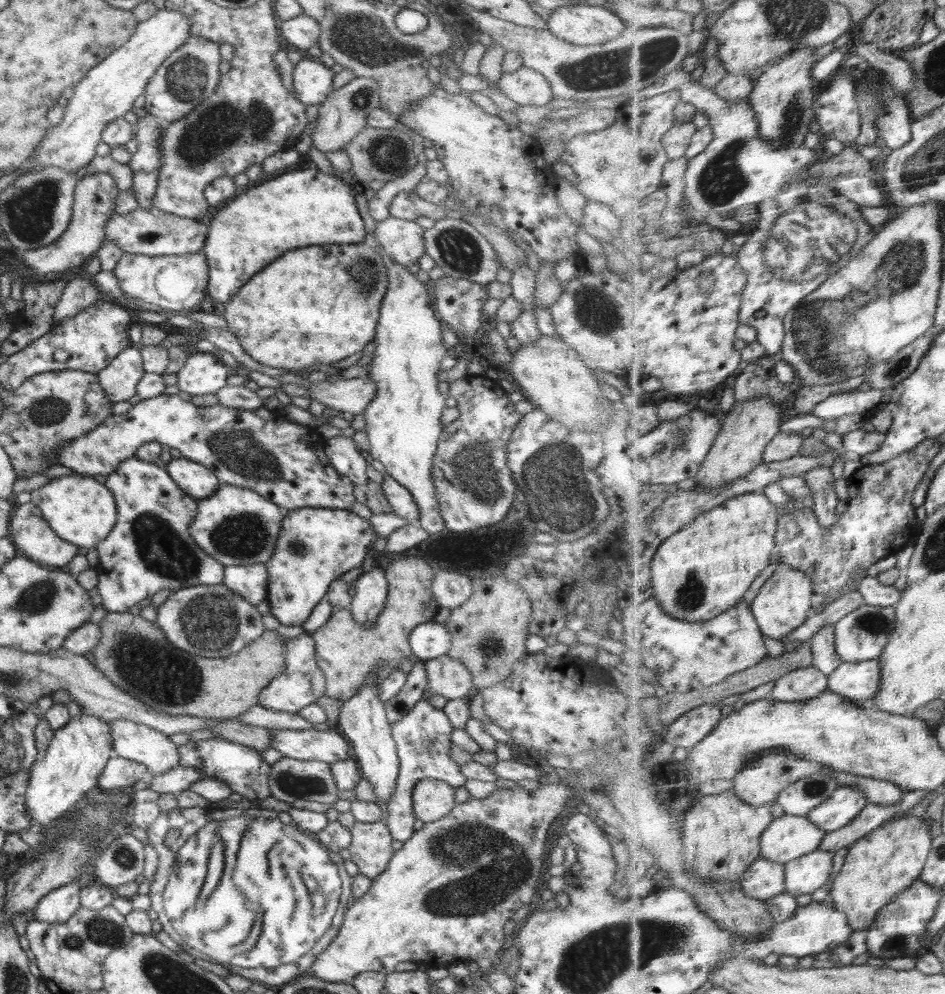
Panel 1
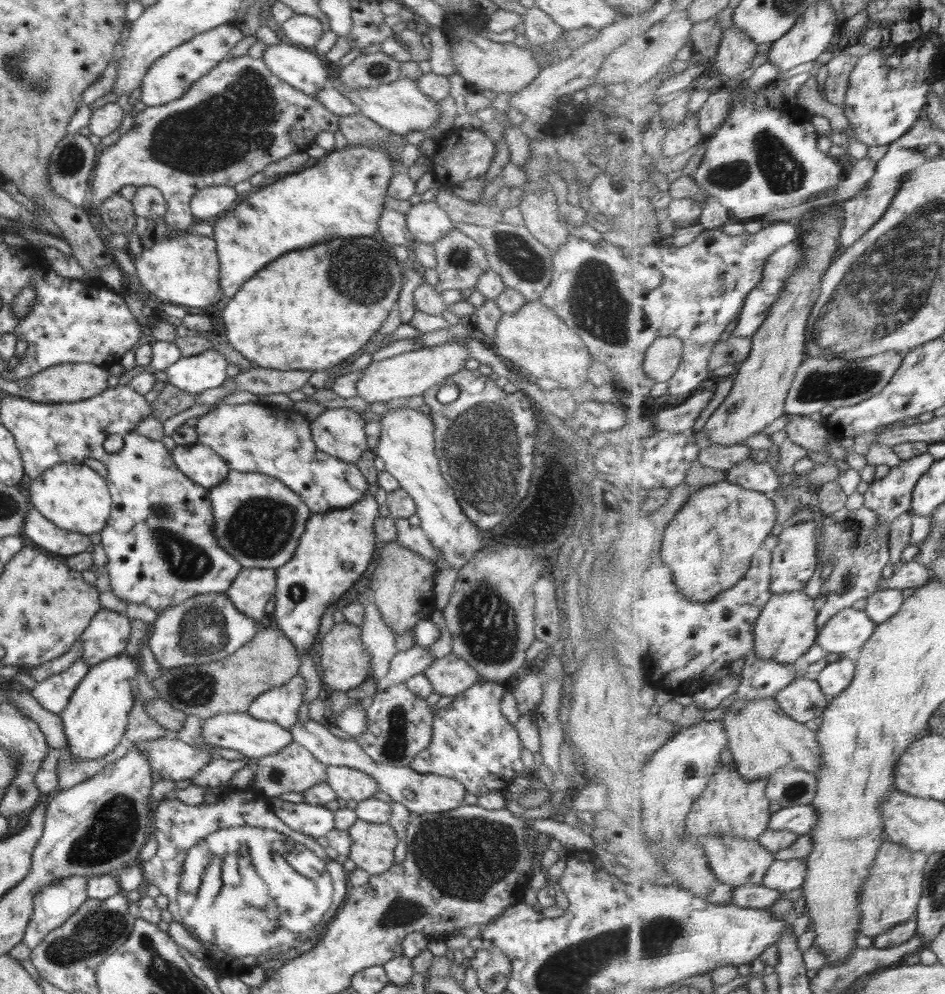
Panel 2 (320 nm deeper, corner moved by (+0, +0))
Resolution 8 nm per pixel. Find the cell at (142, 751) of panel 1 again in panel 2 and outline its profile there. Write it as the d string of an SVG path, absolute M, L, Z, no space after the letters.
M161 737L140 743L125 743L126 747L140 750L151 764L152 772L158 772L162 779L187 780L190 782L213 758L208 752L194 748L182 740Z

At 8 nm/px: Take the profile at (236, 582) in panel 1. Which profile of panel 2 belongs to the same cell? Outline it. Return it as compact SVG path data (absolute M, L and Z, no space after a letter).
M243 567L225 593L240 613L264 625L265 606L273 599L275 590L275 569Z

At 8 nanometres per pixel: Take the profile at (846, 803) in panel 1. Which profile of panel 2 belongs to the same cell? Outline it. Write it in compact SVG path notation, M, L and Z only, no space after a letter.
M813 804L782 808L773 814L769 828L772 830L792 830L802 835L808 835L817 825L820 817Z

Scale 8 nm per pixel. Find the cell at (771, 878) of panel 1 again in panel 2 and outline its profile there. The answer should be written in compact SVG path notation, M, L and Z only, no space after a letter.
M733 836L723 837L700 837L696 838L705 848L711 867L718 877L728 884L737 886L759 885L763 884L768 871L778 860L771 850L768 850L759 840L750 840L747 838L736 838Z

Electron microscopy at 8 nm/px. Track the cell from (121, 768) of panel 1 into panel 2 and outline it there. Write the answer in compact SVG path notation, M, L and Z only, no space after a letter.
M63 754L58 763L58 790L72 788L100 772L108 764L104 758L72 761L68 754Z

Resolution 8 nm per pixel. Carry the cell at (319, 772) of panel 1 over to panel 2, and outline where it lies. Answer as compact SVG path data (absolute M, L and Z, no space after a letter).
M293 741L282 751L255 760L252 768L252 781L256 788L270 797L278 797L284 792L300 792L304 794L305 790L327 779L326 769L327 766L316 760L304 746L300 746L300 744Z

